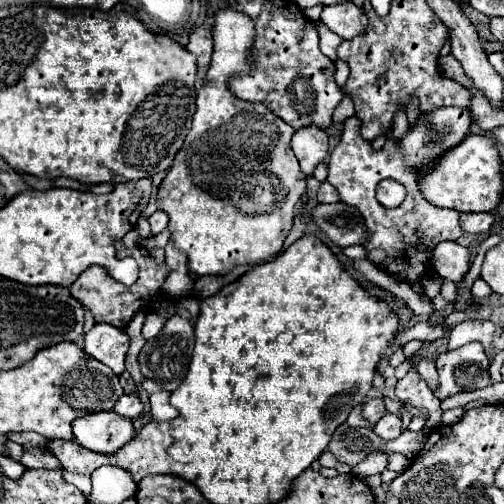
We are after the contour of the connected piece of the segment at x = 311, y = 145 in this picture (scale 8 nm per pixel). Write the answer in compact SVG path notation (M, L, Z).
M304 127L292 137L292 151L300 161L300 169L306 177L312 177L312 171L328 155L328 135L318 127Z

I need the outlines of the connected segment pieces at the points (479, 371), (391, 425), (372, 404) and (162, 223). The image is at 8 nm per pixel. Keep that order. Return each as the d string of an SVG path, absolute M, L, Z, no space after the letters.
M468 343L454 351L440 353L436 357L436 367L440 375L436 397L446 399L462 391L488 387L492 383L488 365L490 361L484 355L484 347L480 343Z
M386 413L376 425L374 425L376 435L380 435L382 439L396 439L402 433L402 419L400 415L394 413Z
M368 399L368 401L362 405L362 415L364 415L364 419L366 419L370 425L374 425L384 413L386 413L384 399Z
M156 211L156 213L150 215L148 221L150 221L150 225L152 225L152 233L158 235L160 231L166 229L166 225L168 225L168 215L164 215L164 211Z

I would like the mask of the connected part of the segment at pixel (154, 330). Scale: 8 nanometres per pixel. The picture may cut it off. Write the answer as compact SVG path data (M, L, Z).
M150 313L150 315L146 317L146 321L144 321L144 329L142 329L144 339L156 337L156 335L158 335L158 331L164 327L164 323L166 323L166 319L164 319L164 317L158 317L156 313Z

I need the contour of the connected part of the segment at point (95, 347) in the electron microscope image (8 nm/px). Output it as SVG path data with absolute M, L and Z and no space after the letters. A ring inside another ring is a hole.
M96 323L84 337L84 351L100 363L108 365L116 375L124 371L124 359L128 349L128 333L106 323Z

